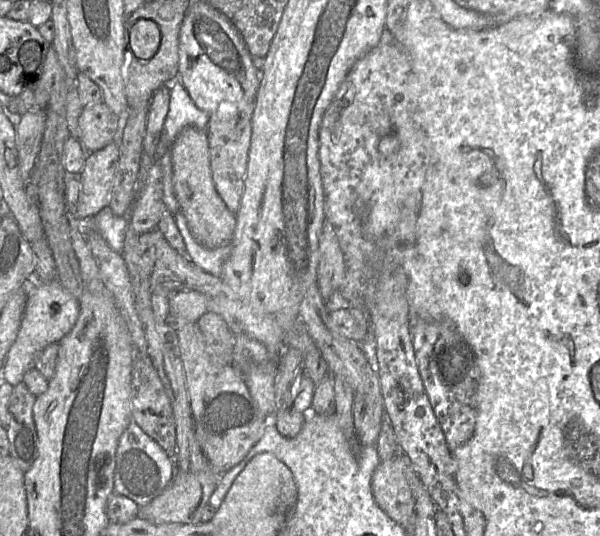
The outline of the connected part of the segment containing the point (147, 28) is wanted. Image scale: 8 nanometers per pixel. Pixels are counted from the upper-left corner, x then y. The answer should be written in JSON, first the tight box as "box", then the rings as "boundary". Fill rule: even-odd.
{"box":[129,19,160,59],"boundary":[[[138,19],[129,31],[129,46],[138,59],[150,59],[156,53],[160,43],[160,31],[156,23],[147,19]]]}

